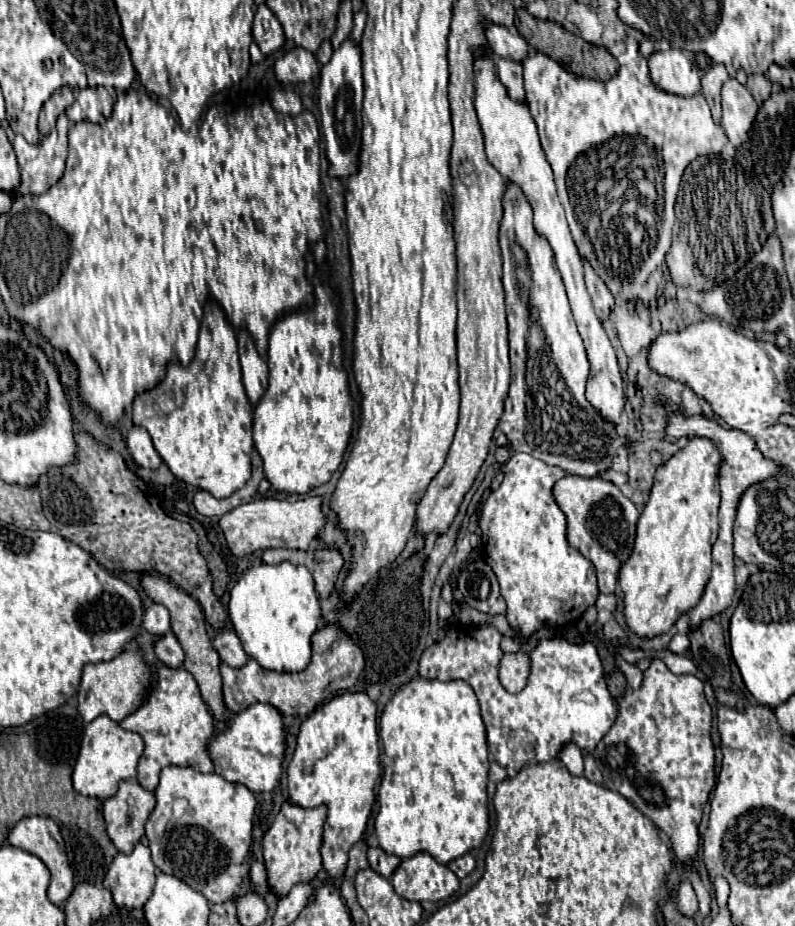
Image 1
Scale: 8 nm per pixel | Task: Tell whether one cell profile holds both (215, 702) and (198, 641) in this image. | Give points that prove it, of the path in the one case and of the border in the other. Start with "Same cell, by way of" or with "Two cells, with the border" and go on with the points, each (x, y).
Same cell, by way of (200, 672)

